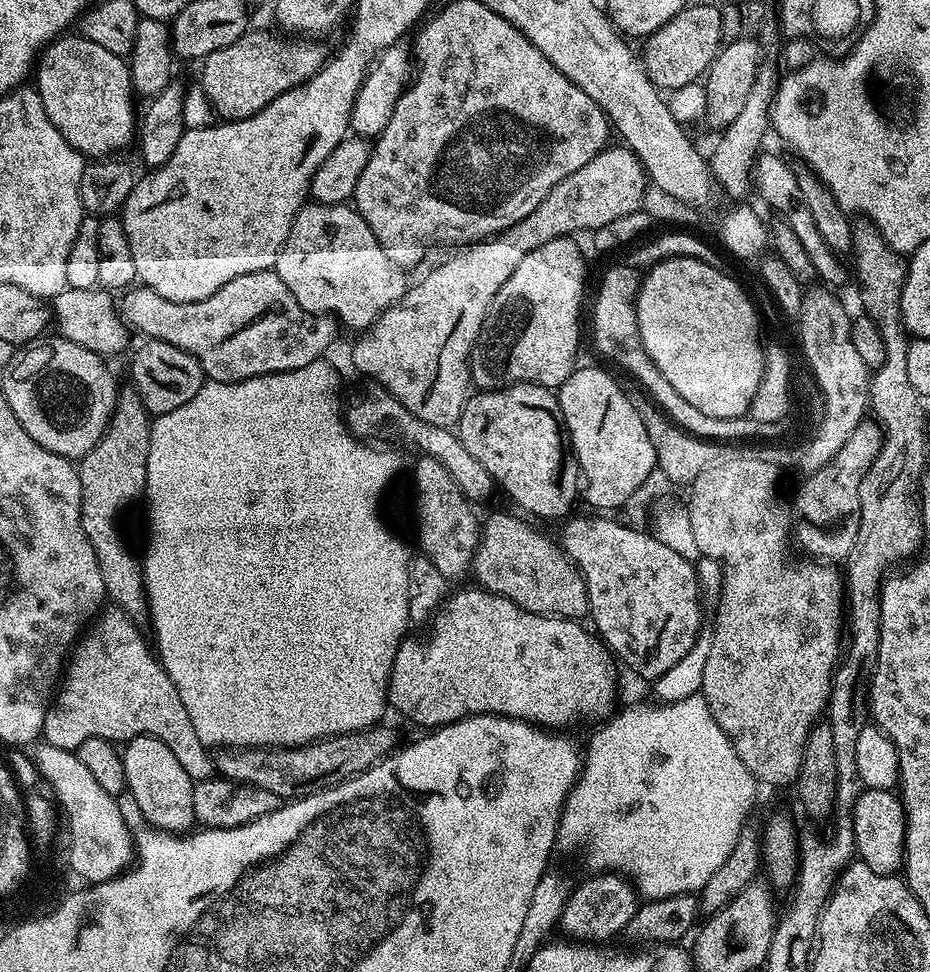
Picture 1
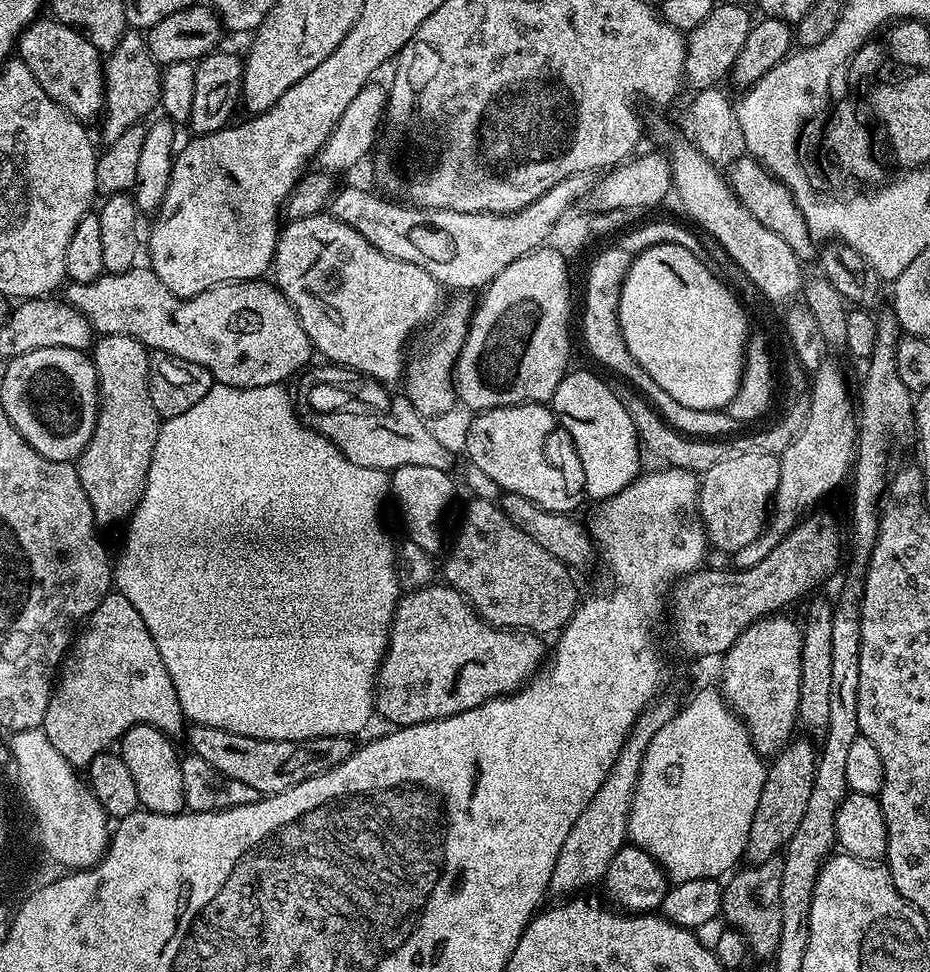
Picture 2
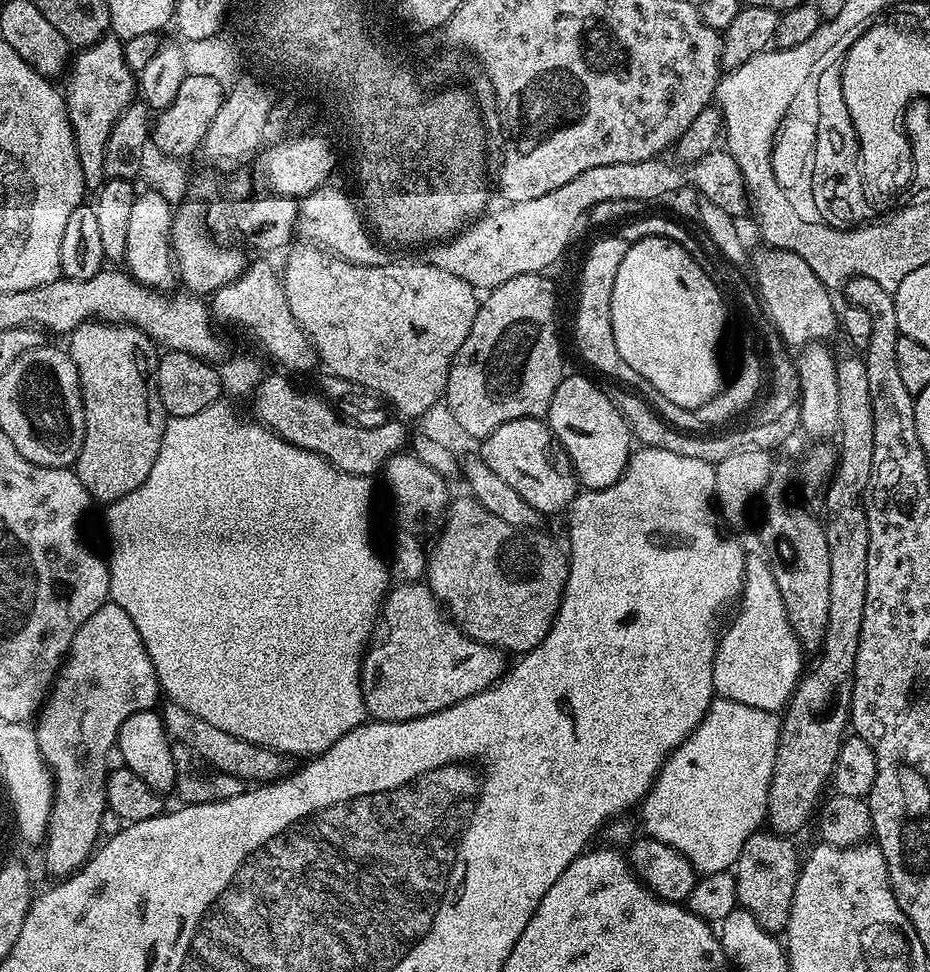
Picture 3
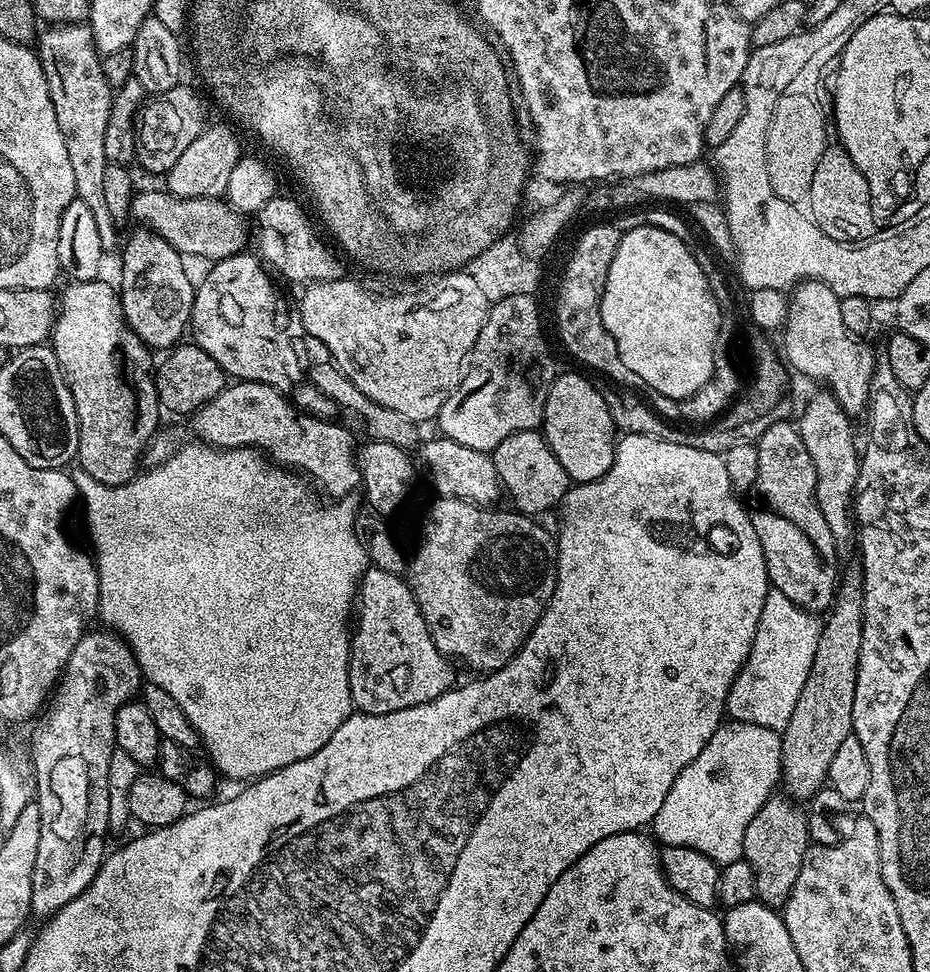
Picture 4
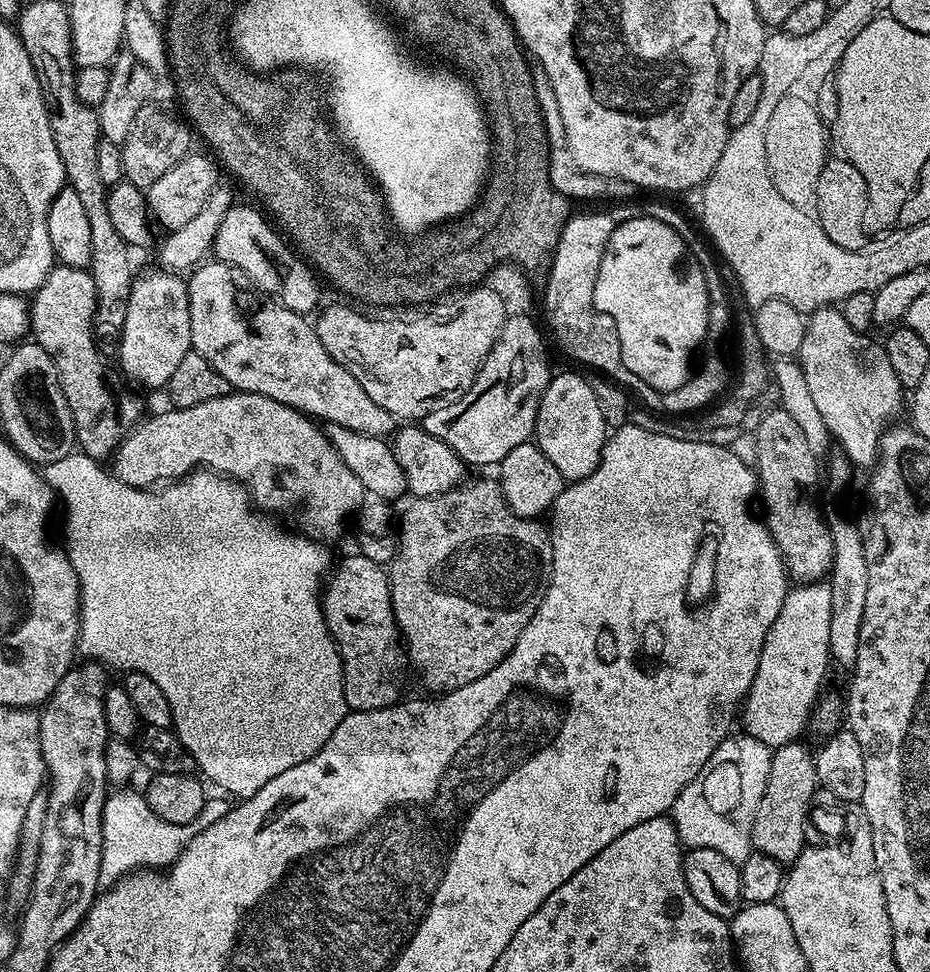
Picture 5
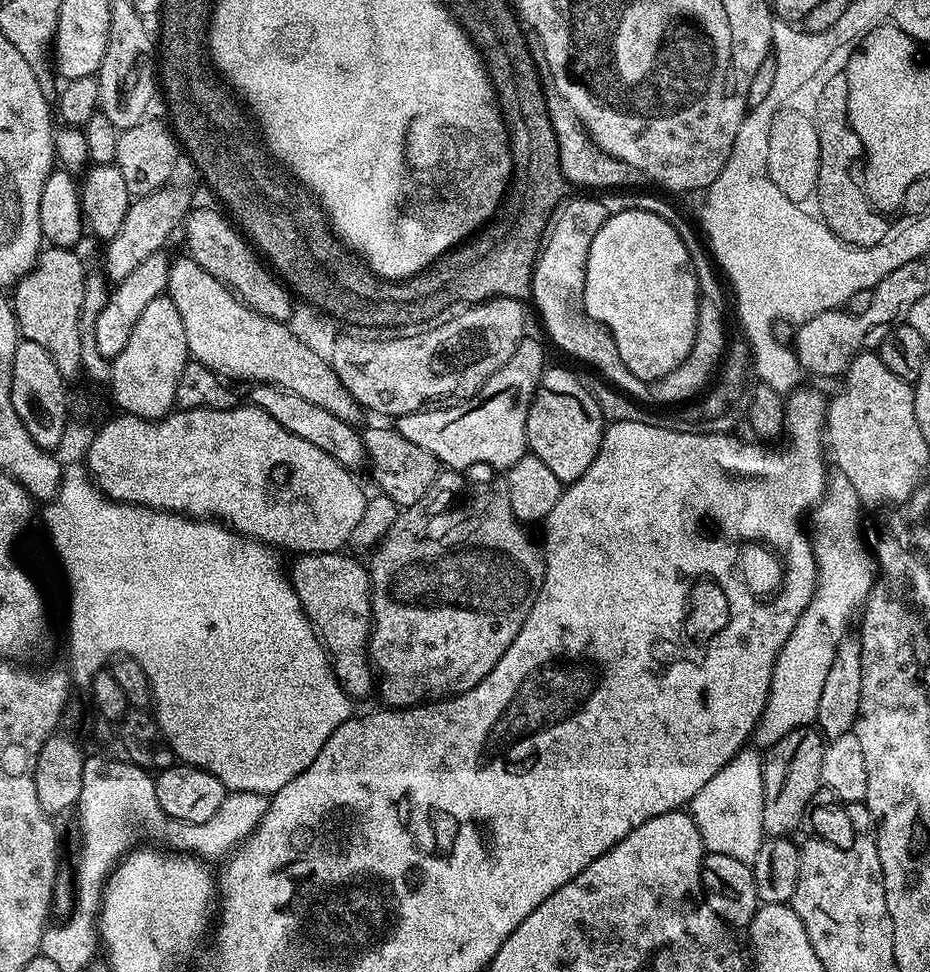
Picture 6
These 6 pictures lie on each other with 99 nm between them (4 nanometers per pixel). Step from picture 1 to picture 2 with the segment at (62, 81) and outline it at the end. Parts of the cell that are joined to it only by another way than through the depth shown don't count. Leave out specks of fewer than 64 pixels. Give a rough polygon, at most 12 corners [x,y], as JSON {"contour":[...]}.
{"contour":[[54,18],[20,33],[38,86],[81,122],[104,111],[102,53]]}

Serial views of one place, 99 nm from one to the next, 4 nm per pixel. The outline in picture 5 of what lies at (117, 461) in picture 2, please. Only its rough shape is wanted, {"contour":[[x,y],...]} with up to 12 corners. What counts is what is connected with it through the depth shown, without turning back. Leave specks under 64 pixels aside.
{"contour":[[57,263],[30,300],[79,451],[98,462],[140,400],[96,347],[94,278]]}

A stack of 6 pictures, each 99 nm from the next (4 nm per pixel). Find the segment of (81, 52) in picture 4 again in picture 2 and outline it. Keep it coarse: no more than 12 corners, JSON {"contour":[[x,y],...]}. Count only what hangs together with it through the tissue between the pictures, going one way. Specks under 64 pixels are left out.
{"contour":[[125,32],[103,66],[100,136],[114,142],[160,103],[145,33]]}

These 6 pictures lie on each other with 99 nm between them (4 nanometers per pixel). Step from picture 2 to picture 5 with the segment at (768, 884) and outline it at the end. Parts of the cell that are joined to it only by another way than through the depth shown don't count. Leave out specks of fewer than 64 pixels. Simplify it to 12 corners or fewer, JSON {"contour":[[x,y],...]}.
{"contour":[[804,742],[775,749],[752,847],[790,866],[817,790]]}

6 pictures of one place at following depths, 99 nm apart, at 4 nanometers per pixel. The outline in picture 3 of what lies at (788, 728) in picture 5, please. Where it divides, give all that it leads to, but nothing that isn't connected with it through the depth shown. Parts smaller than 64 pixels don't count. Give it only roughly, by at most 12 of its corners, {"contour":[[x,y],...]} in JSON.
{"contour":[[747,557],[715,695],[783,713],[805,671],[771,567]]}

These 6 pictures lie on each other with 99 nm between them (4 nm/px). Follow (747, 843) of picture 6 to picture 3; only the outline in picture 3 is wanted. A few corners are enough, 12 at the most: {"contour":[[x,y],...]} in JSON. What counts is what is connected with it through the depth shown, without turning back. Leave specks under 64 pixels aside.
{"contour":[[713,699],[642,801],[726,872],[761,831],[782,720]]}

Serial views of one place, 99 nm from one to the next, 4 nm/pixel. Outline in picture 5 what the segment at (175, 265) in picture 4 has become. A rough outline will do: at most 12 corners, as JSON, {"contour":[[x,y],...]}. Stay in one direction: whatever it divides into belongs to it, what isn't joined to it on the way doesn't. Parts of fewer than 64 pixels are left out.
{"contour":[[135,277],[118,368],[163,389],[193,351],[187,283]]}

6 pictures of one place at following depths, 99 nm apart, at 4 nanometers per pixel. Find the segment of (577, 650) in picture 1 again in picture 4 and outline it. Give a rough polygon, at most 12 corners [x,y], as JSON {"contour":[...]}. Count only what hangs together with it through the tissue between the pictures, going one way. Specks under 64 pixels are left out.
{"contour":[[368,567],[350,694],[390,714],[457,683],[407,579]]}

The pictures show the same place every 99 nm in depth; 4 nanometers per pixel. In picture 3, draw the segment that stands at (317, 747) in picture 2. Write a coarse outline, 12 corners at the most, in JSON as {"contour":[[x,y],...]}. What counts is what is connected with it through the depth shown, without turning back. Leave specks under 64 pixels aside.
{"contour":[[171,702],[164,729],[195,759],[245,782],[289,775],[285,753],[251,744]]}

